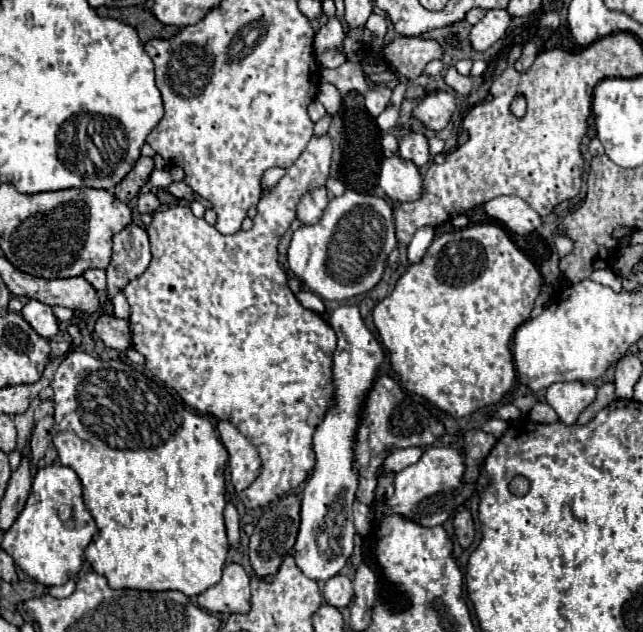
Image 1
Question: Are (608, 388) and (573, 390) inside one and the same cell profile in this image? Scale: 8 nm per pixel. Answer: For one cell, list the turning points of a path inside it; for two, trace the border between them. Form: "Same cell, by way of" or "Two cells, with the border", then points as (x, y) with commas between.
Two cells, with the border (577, 422), (580, 413), (596, 398), (597, 388)

